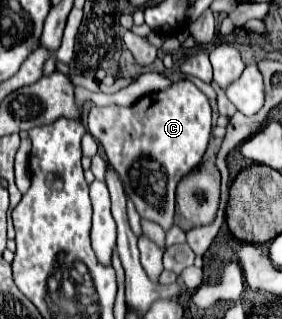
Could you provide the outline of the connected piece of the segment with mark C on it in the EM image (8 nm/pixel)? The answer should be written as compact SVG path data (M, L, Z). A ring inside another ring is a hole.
M179 80L129 108L95 106L89 112L89 132L103 144L109 164L123 180L125 194L143 218L161 224L165 230L173 224L175 188L201 162L211 126L211 104L191 80Z

